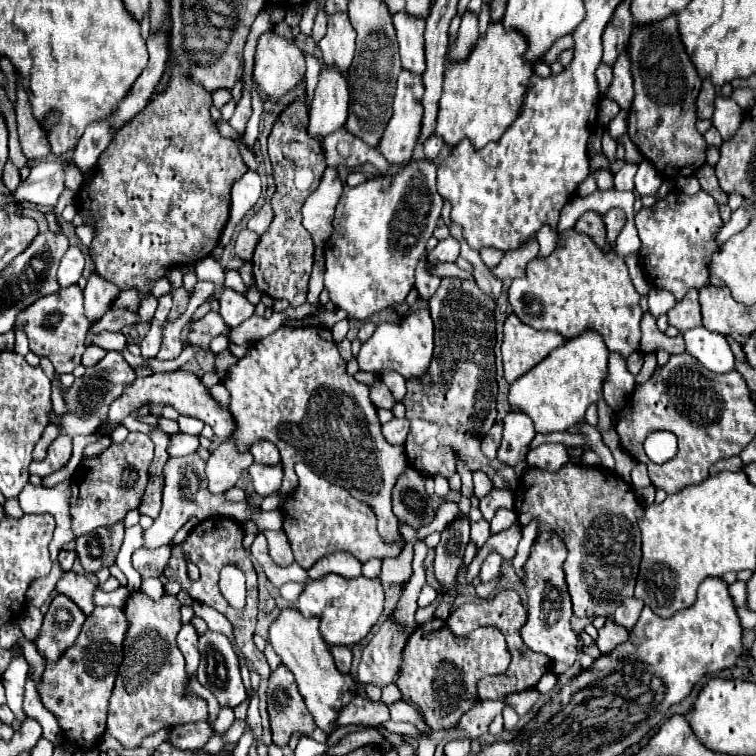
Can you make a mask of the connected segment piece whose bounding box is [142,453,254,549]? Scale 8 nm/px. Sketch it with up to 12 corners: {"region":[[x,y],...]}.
{"region":[[192,453],[164,467],[162,511],[144,547],[168,545],[196,515],[248,521],[254,509],[206,489]]}

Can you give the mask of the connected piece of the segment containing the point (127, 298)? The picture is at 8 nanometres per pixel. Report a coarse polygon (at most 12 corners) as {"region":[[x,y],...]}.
{"region":[[124,289],[110,309],[138,311],[138,289]]}

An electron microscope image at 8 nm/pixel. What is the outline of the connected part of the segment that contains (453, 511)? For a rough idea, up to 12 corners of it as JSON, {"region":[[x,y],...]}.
{"region":[[442,501],[434,521],[418,531],[424,539],[432,531],[442,531],[460,515],[454,501]]}

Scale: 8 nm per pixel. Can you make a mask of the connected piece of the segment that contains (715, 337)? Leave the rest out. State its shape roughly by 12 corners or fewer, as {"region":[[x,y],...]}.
{"region":[[684,333],[686,353],[714,373],[734,369],[734,353],[720,333]]}

